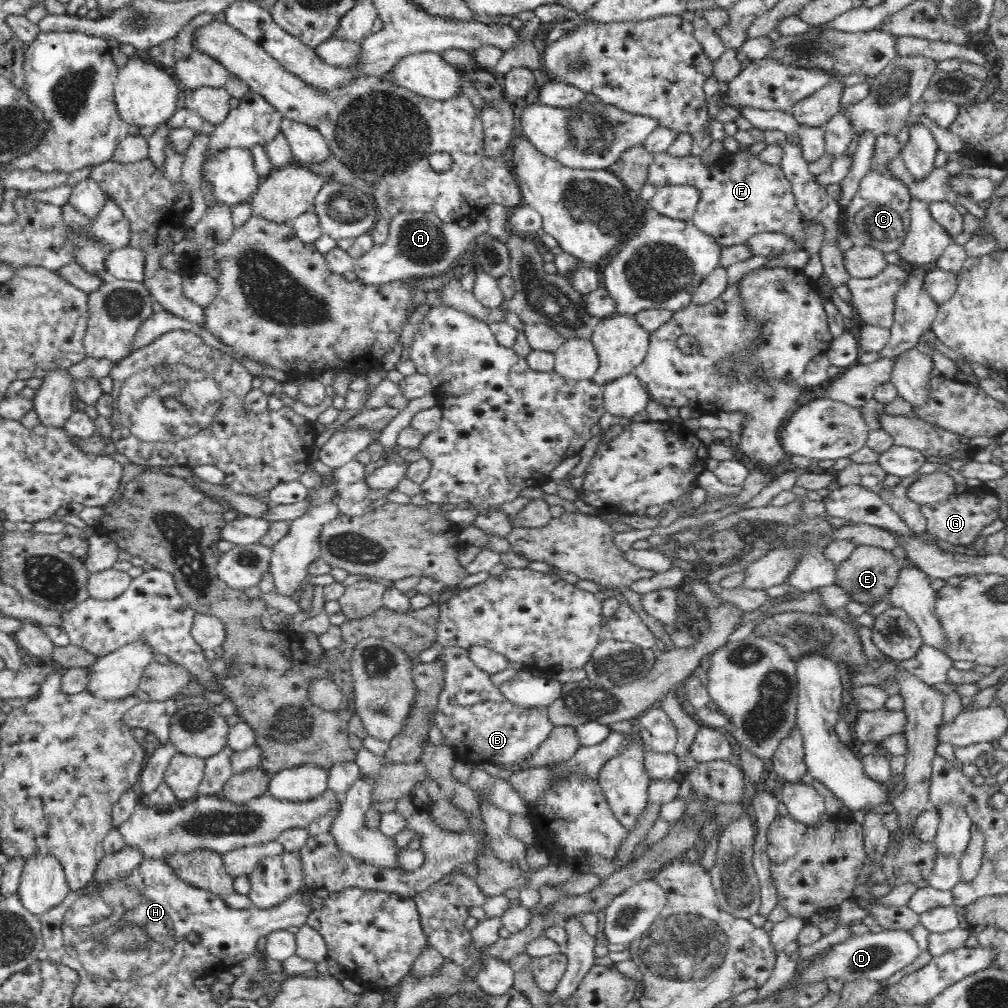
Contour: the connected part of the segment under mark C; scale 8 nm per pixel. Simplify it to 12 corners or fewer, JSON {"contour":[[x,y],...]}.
{"contour":[[872,169],[845,208],[859,244],[898,252],[910,226],[909,187]]}

